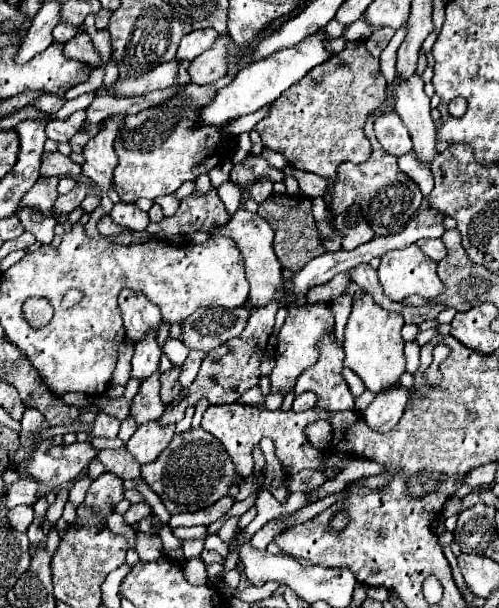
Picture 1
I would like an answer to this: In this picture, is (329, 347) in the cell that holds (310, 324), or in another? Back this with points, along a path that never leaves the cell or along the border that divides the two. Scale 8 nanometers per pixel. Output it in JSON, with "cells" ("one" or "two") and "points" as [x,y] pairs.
{"cells":"two","points":[[294,390],[303,370],[311,367],[318,360],[319,349],[317,344],[322,335],[334,331]]}

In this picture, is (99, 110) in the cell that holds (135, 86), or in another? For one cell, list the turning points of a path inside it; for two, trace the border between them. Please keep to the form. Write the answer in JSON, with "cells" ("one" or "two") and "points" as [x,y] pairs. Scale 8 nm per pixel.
{"cells":"two","points":[[119,80],[117,84],[114,85],[113,92],[115,94],[118,94],[120,97],[129,98],[143,96],[155,90],[169,89],[178,86]]}

